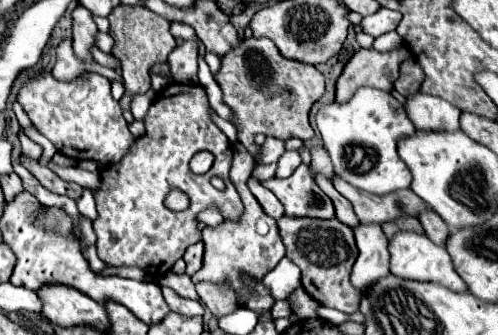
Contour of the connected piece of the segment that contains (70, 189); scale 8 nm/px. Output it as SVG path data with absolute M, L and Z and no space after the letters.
M22 157L22 165L50 191L54 193L60 193L60 195L68 195L72 199L78 199L80 193L82 193L82 187L78 183L70 183L70 181L64 181L60 179L52 169L40 165L38 161L34 159L28 159L28 157Z

